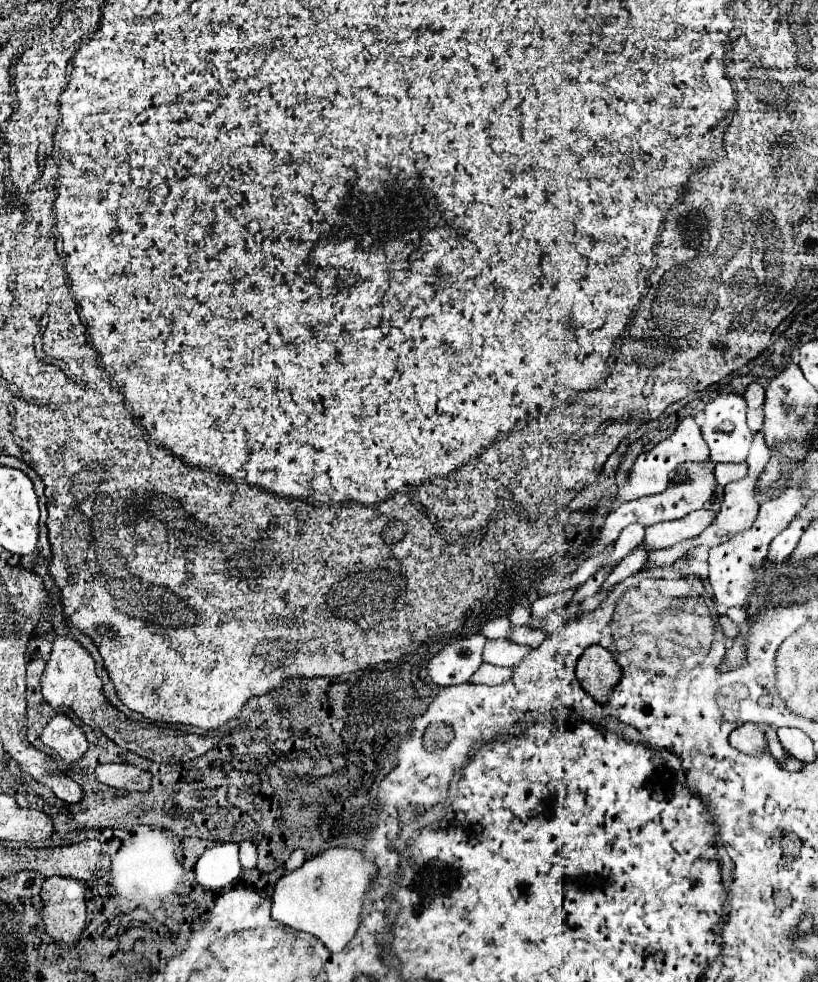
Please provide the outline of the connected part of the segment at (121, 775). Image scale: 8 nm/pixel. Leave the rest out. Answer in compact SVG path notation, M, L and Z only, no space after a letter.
M106 763L102 765L103 784L124 791L148 791L152 773L138 769L130 763Z

